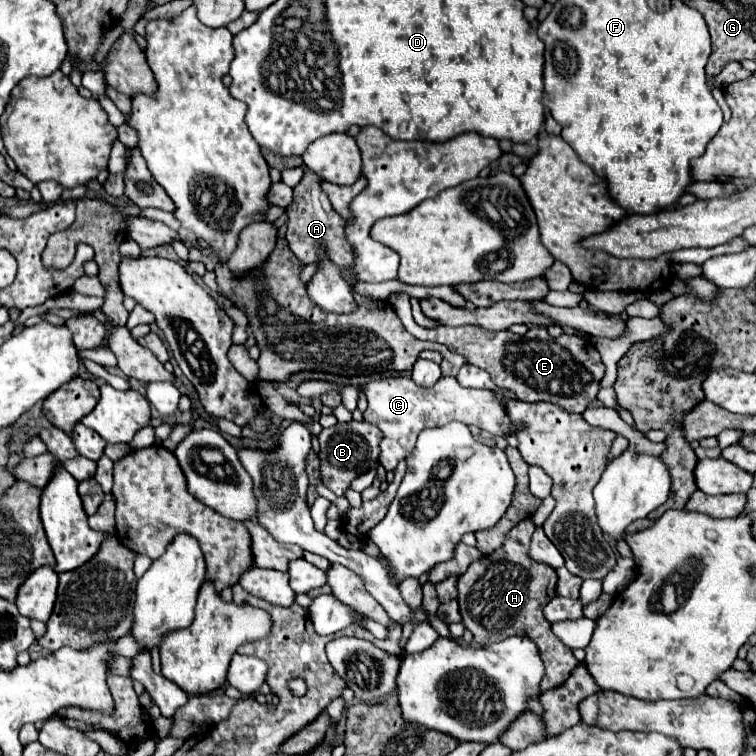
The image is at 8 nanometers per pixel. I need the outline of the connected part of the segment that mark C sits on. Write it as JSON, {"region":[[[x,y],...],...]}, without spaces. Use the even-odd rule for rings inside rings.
{"region":[[[408,376],[372,380],[360,388],[364,388],[366,398],[368,398],[368,408],[364,414],[366,420],[376,424],[384,432],[378,460],[386,468],[386,472],[394,470],[396,464],[414,450],[416,438],[424,428],[436,428],[452,420],[458,420],[468,426],[478,426],[480,430],[486,430],[502,438],[508,438],[516,434],[520,428],[524,428],[524,424],[512,422],[508,418],[506,404],[498,400],[490,390],[464,388],[452,376],[440,378],[432,388],[420,388]]]}

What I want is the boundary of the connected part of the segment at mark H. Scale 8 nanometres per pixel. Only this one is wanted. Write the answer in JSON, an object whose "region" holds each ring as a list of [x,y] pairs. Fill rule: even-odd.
{"region":[[[524,520],[512,528],[504,546],[490,556],[484,556],[484,560],[470,564],[466,574],[458,578],[456,588],[462,622],[466,630],[472,632],[474,642],[492,644],[510,636],[526,636],[536,644],[536,648],[540,648],[546,668],[540,692],[548,692],[562,686],[580,662],[574,658],[572,650],[552,634],[550,624],[542,614],[544,606],[556,596],[556,570],[528,560],[528,546],[534,528],[532,520]]]}

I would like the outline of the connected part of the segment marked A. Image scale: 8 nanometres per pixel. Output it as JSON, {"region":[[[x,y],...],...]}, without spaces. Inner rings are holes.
{"region":[[[306,168],[300,184],[294,186],[294,200],[286,208],[288,210],[288,230],[286,230],[288,246],[296,254],[296,258],[304,264],[318,262],[316,258],[320,256],[320,252],[324,252],[336,266],[352,268],[354,266],[354,250],[352,250],[352,244],[348,244],[346,234],[344,234],[346,222],[342,220],[342,216],[336,214],[336,210],[332,208],[326,192],[322,190],[320,184],[322,184],[322,178],[316,176],[316,172]]]}

